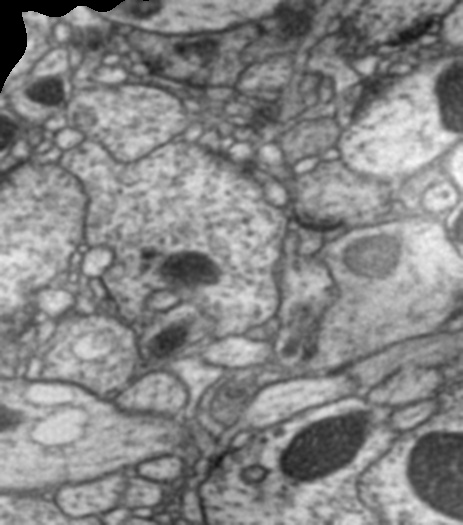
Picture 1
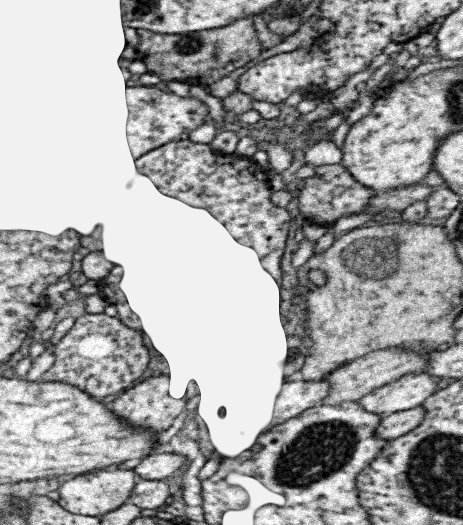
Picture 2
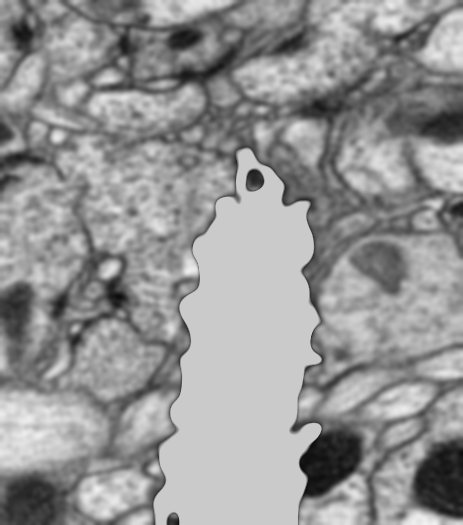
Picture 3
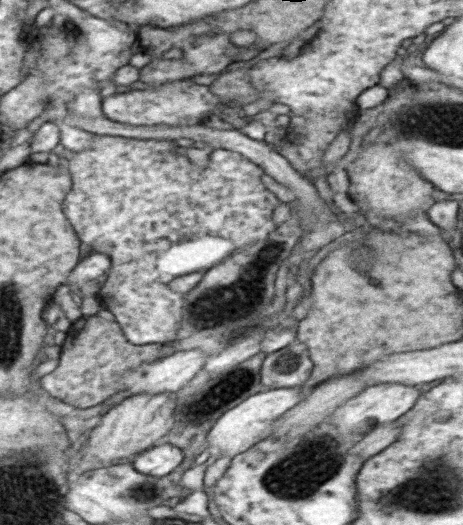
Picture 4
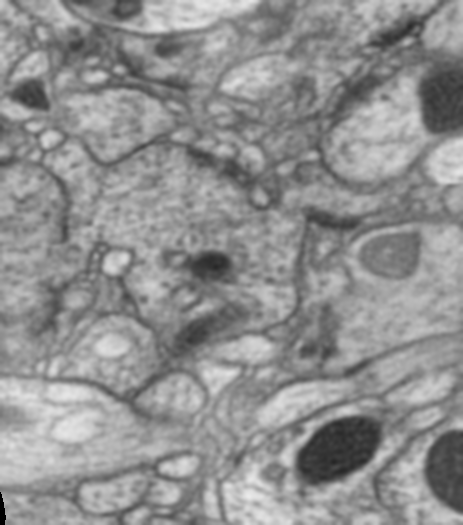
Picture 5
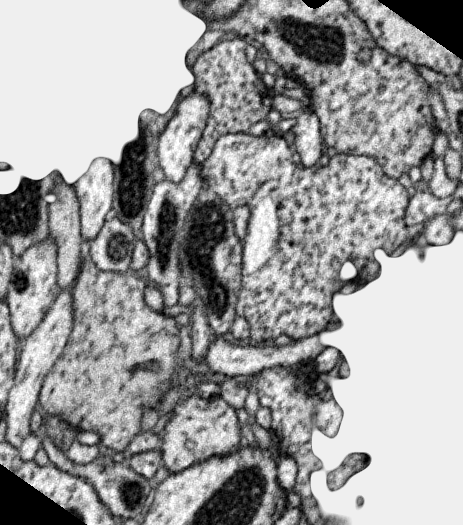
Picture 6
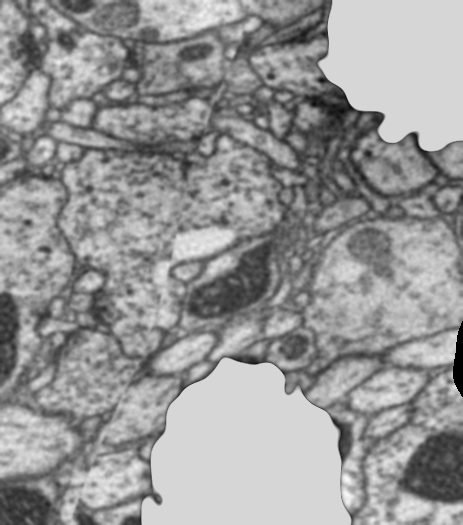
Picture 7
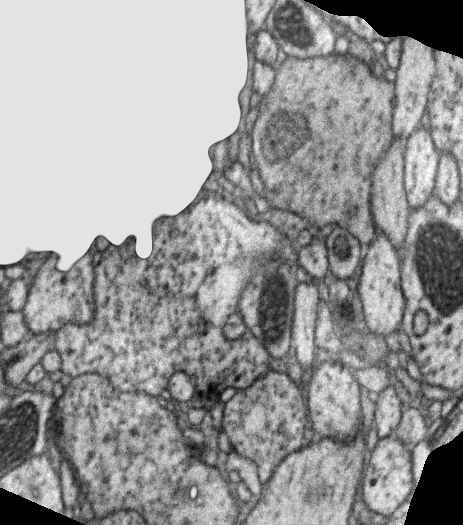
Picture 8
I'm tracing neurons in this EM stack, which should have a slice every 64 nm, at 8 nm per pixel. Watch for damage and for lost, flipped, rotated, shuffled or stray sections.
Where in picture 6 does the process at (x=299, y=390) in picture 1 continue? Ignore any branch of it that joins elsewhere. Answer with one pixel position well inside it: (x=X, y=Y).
(x=92, y=176)

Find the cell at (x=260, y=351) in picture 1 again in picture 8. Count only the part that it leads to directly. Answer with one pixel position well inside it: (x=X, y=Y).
(x=307, y=298)

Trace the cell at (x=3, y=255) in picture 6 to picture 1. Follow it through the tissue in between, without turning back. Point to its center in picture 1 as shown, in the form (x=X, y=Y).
(x=407, y=417)

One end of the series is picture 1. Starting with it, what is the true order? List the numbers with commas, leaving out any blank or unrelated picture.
1, 5, 2, 8, 3, 7, 4, 6

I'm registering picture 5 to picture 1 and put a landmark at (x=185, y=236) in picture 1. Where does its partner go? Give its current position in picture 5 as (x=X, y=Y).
(x=204, y=235)

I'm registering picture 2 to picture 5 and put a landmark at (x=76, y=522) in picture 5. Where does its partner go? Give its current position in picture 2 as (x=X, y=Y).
(x=57, y=523)

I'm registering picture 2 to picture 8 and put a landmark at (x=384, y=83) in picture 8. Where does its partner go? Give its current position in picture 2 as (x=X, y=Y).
(x=457, y=331)

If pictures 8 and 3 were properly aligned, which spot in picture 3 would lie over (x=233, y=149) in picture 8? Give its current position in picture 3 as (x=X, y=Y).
(x=348, y=220)

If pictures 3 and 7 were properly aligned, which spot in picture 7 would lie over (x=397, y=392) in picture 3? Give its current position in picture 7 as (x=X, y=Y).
(x=390, y=377)

